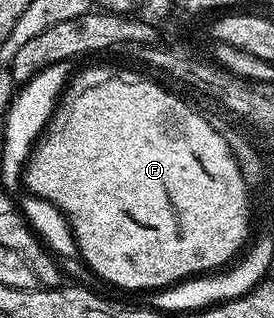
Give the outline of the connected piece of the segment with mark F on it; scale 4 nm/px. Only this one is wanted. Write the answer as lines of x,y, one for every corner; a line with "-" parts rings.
95,65
92,69
81,70
80,73
78,70
78,72
72,76
67,88
63,90
60,96
58,105
55,106
55,111
51,115
51,120
47,122
46,129
43,130
41,136
36,140
35,148
32,149
31,156
27,159
27,165
23,168
22,184
24,186
27,185
25,189
28,194
47,200
53,207
59,209
60,212
63,213
74,233
78,256
85,262
86,268
90,270
92,274
95,272
101,280
108,281
109,284
116,285
119,289
143,289
142,291
158,290
169,285
174,285
175,282
193,277
195,274
210,273
214,270
218,270
220,267
226,266
249,241
249,234
247,235
247,228
251,225
251,201
247,198
249,188
246,185
246,181
241,177
241,171
238,170
234,155
230,153
230,149
226,145
226,139
224,139
222,132
220,132
219,129
211,127
206,116
202,117
197,110
190,109
181,98
174,97
169,90
162,89
157,82
150,81
149,78
142,77
141,74
134,73
131,69
114,69
111,65

